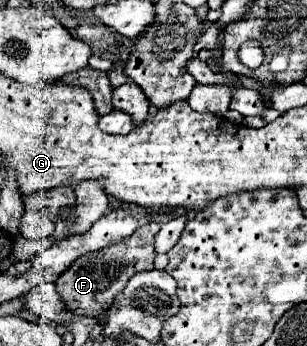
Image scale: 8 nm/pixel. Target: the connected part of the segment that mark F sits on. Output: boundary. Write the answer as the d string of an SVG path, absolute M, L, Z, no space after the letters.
M154 222L140 226L134 234L130 234L130 238L124 238L122 242L116 242L114 246L108 246L104 250L94 250L90 254L84 254L82 258L78 258L78 262L74 262L56 280L56 290L62 294L66 306L80 316L98 318L110 306L110 302L114 302L114 298L120 294L120 290L124 290L126 282L134 274L154 268L156 254L154 254L152 242L154 242L154 236L158 230L160 230L160 224L154 224Z

